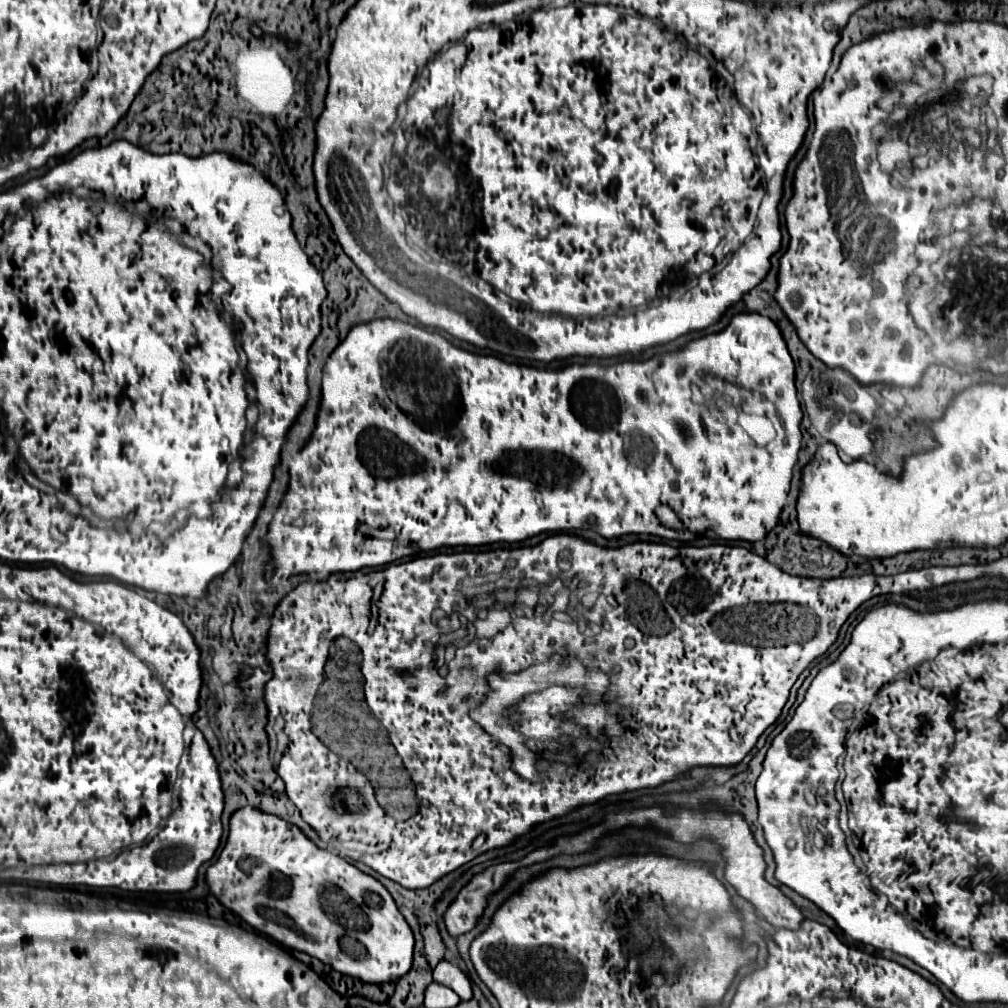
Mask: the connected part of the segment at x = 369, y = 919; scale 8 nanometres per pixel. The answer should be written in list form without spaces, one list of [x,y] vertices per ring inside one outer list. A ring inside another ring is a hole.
[[[242,808],[232,814],[230,836],[218,860],[208,868],[206,882],[210,892],[246,924],[260,934],[266,934],[286,948],[300,950],[328,964],[344,976],[358,978],[366,984],[398,982],[412,968],[414,934],[398,912],[390,892],[372,876],[360,872],[354,864],[346,862],[334,852],[318,848],[298,828],[286,820],[264,814],[256,808]],[[270,882],[292,882],[286,896],[272,892]]]

